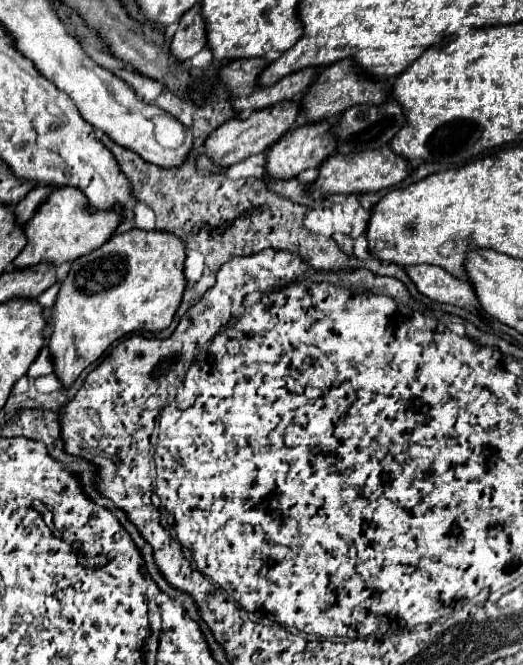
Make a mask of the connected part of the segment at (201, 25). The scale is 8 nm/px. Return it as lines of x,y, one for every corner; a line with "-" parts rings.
200,3
188,9
172,37
172,55
182,61
192,59
206,45
206,23
200,15

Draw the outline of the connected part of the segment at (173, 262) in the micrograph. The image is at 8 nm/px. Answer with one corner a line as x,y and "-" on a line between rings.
130,229
126,233
114,235
100,249
94,249
72,263
68,277
62,281
58,301
54,303
54,333
48,341
50,355
54,359
54,371
64,387
70,387
78,379
78,375
120,337
134,331
156,333
172,323
172,317
186,289
184,259
184,241
178,239
174,233

